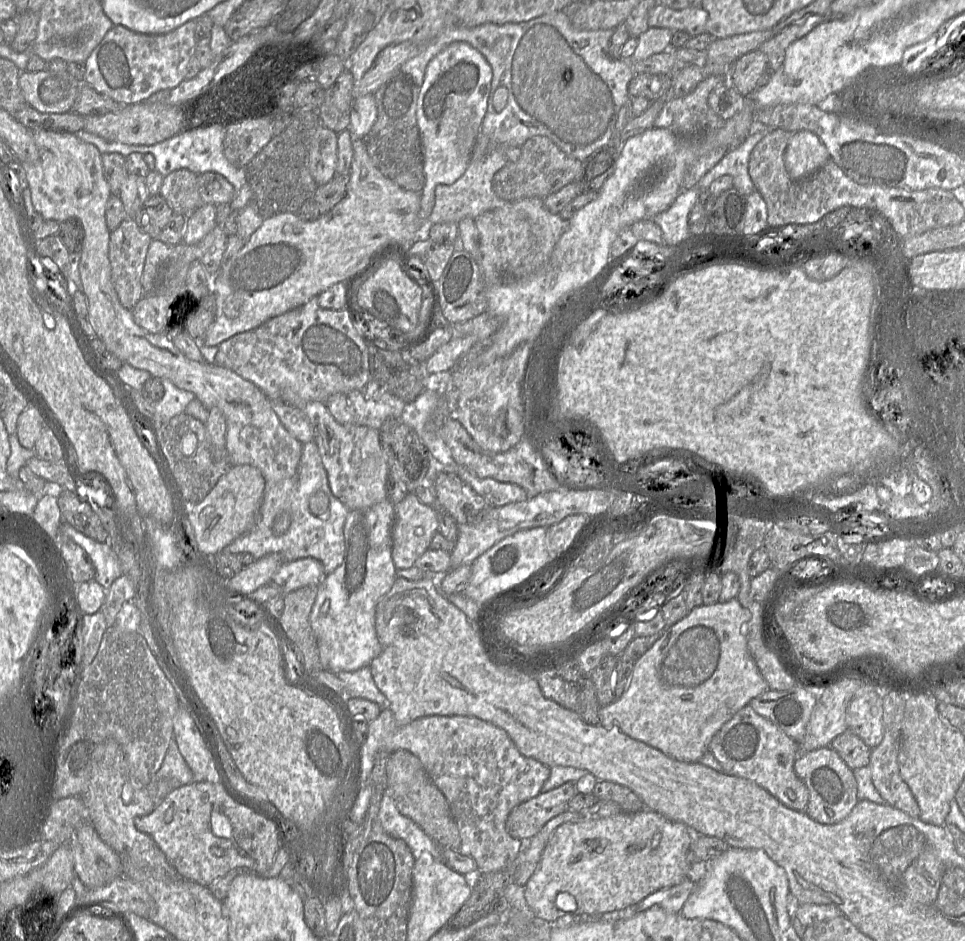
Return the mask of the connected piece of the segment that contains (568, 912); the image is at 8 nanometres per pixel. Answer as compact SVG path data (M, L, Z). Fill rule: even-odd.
M647 808L636 813L621 812L617 815L605 818L592 818L584 821L564 823L559 826L552 834L542 853L536 870L524 886L525 902L532 911L533 915L549 922L552 922L563 916L601 916L603 913L624 909L628 906L637 904L649 894L659 889L677 885L688 879L688 872L691 867L690 849L692 841L693 832L688 828L687 825L682 822L669 820L661 814Z

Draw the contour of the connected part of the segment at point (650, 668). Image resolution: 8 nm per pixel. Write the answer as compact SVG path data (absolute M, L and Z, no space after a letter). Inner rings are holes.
M737 598L695 607L686 617L667 627L661 638L634 663L628 689L620 699L599 710L600 725L608 729L618 727L624 734L675 760L699 762L720 728L752 699L769 690L748 650L750 619L750 611Z

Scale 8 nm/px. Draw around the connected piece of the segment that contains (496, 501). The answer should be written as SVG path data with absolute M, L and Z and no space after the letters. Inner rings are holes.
M458 465L458 477L481 495L490 506L503 506L528 499L526 491L519 485L482 478L467 468Z

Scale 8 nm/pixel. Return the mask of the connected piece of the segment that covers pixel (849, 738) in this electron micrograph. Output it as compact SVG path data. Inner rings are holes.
M849 730L837 736L829 746L839 754L852 770L869 765L871 748Z

